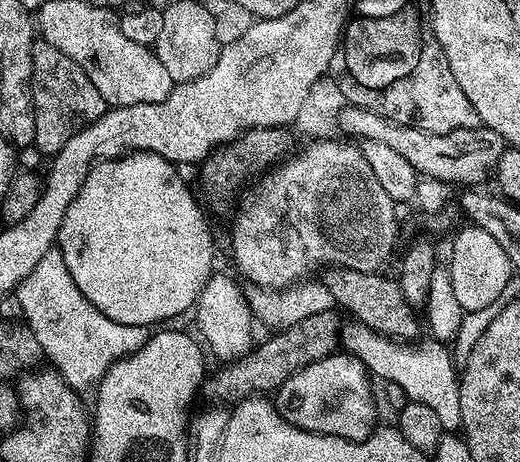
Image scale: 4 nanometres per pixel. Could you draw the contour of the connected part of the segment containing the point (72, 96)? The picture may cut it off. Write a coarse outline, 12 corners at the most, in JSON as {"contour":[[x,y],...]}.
{"contour":[[48,41],[33,47],[34,148],[54,155],[109,106]]}

